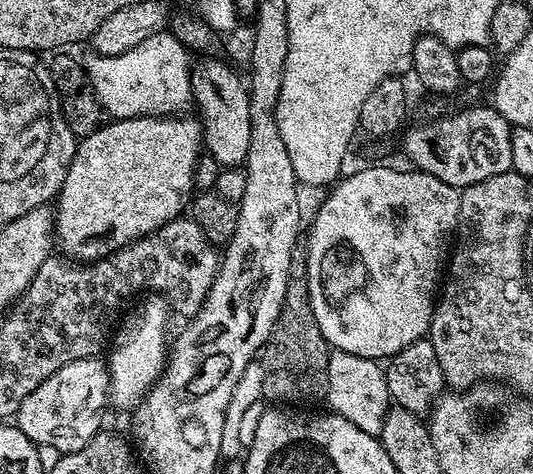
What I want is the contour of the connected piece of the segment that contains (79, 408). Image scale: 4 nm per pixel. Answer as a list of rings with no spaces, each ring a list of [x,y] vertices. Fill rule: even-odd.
[[[91,357],[72,361],[56,369],[44,385],[36,385],[36,389],[24,397],[16,416],[16,425],[34,444],[52,445],[62,453],[75,451],[84,449],[84,445],[88,445],[88,441],[103,430],[102,410],[108,407],[110,372],[107,364],[100,360]]]

